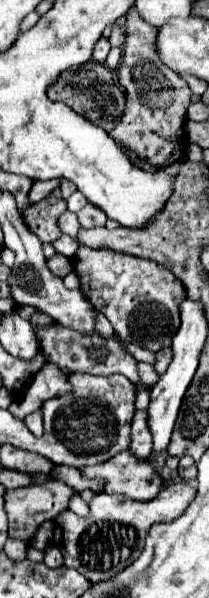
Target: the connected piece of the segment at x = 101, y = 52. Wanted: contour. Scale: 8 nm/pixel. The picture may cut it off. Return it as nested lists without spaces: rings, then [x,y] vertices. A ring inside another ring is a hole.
[[[101,38],[97,44],[95,44],[95,50],[93,50],[93,58],[97,60],[97,62],[105,62],[105,58],[107,58],[107,54],[109,54],[109,40],[107,38]]]

